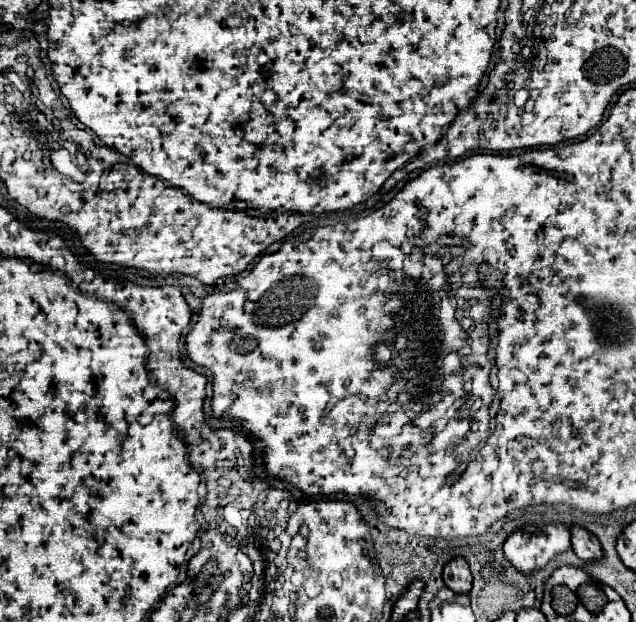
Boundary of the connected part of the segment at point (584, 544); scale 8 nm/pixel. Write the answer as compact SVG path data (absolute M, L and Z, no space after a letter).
M576 524L576 526L570 526L570 536L572 536L572 548L582 560L600 560L602 558L600 542L592 532L588 532L586 528Z

